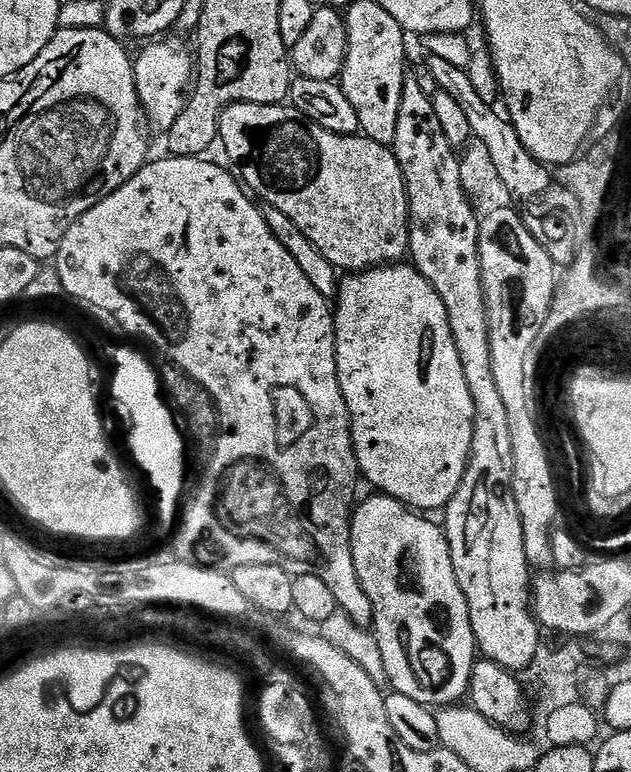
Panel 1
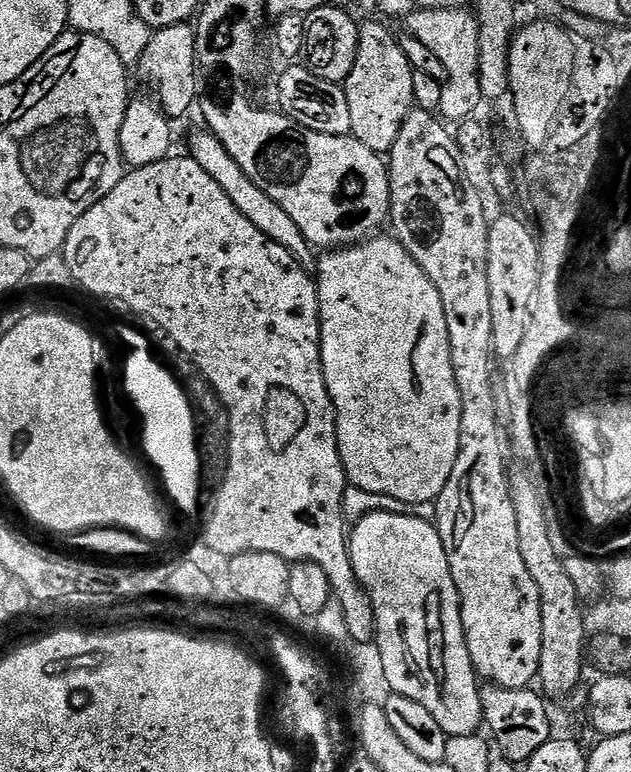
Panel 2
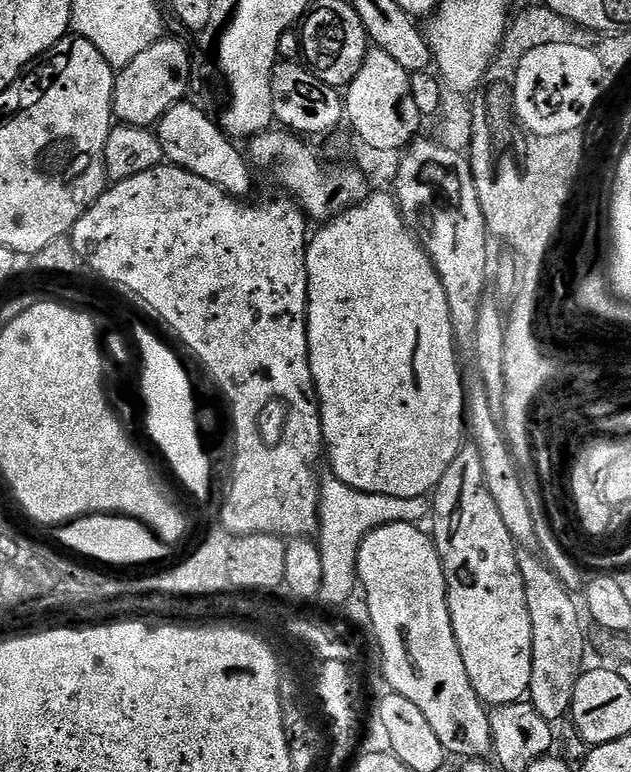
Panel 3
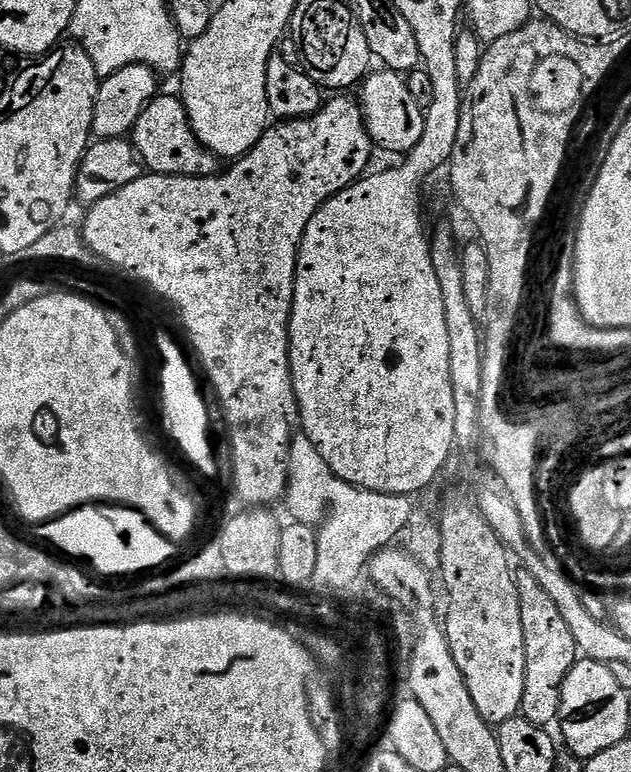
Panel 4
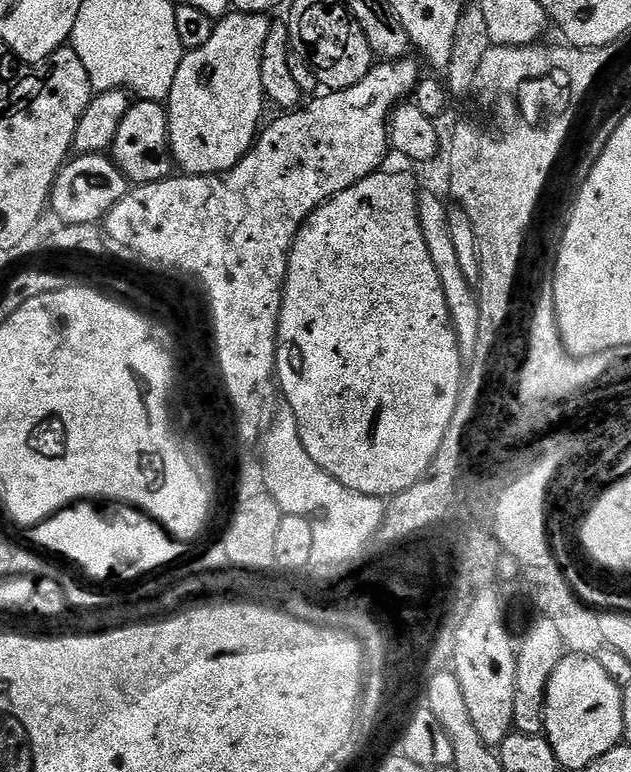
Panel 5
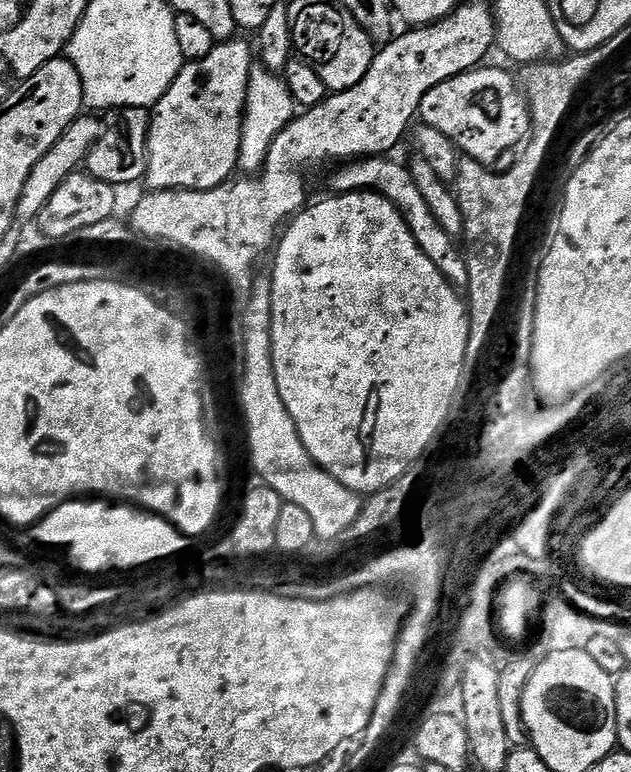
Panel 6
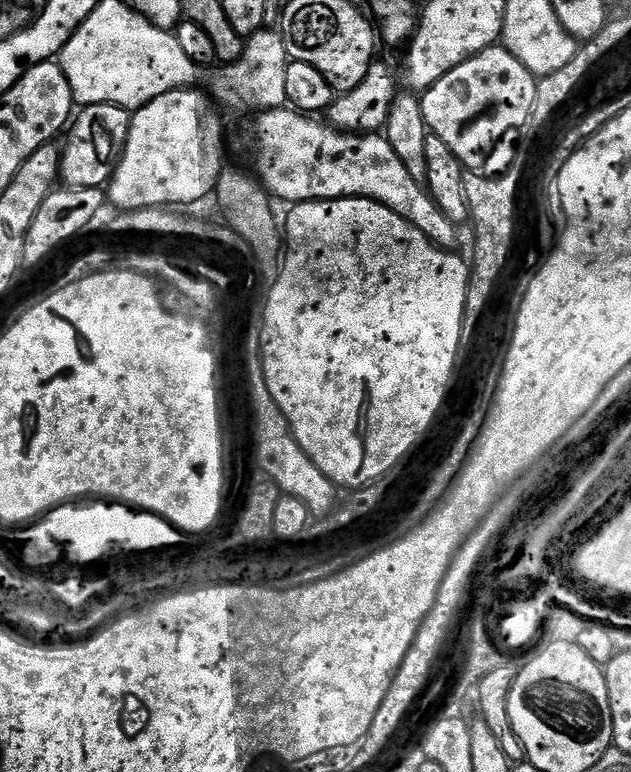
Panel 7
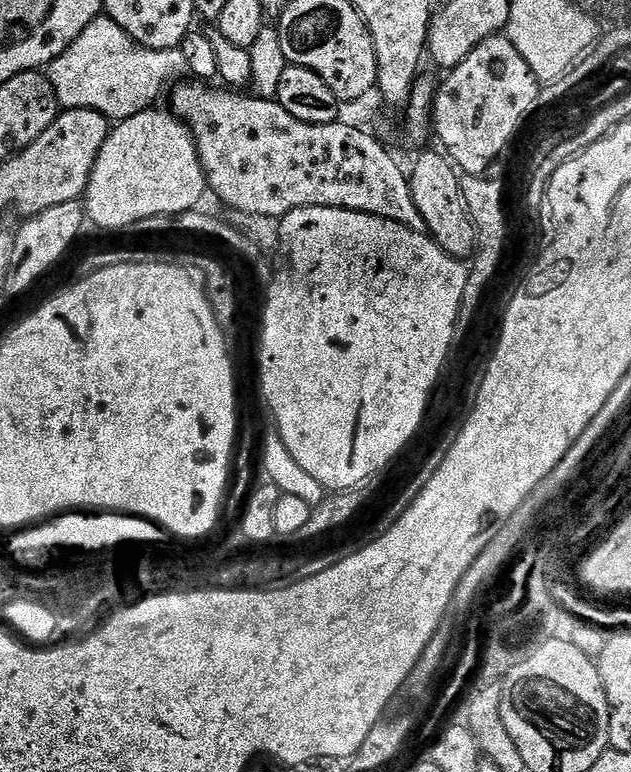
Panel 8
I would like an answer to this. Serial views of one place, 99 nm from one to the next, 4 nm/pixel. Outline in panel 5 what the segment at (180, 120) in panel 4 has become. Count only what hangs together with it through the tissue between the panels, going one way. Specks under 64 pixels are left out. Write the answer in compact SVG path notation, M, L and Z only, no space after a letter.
M137 99L122 118L110 149L112 161L133 185L166 180L174 172L172 151L168 145L168 109L159 100Z

